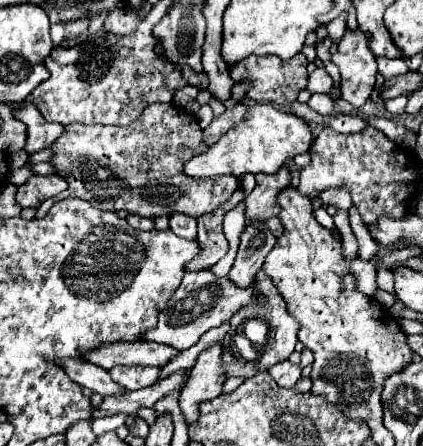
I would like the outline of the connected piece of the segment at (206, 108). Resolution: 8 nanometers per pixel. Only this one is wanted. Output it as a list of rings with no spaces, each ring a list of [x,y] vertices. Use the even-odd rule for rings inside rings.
[[[208,104],[201,106],[196,118],[198,119],[200,128],[204,130],[214,118],[212,108]]]

